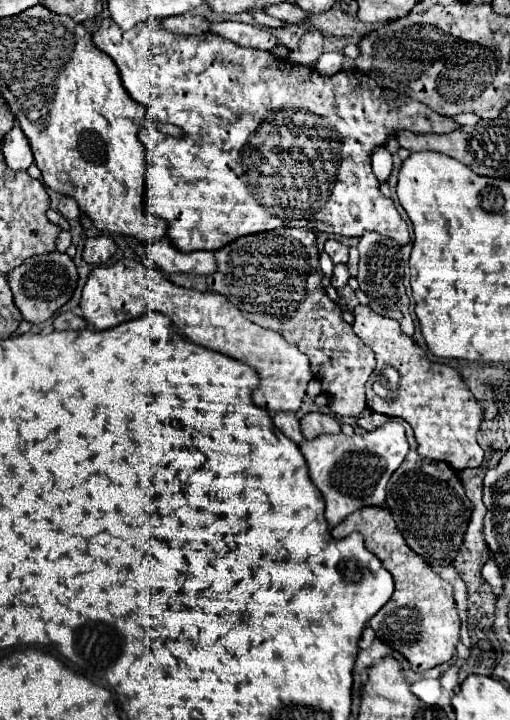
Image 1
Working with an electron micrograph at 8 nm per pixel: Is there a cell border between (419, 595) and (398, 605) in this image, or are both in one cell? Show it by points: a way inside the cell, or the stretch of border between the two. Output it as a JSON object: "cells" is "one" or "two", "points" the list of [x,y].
{"cells":"one","points":[[406,593]]}

